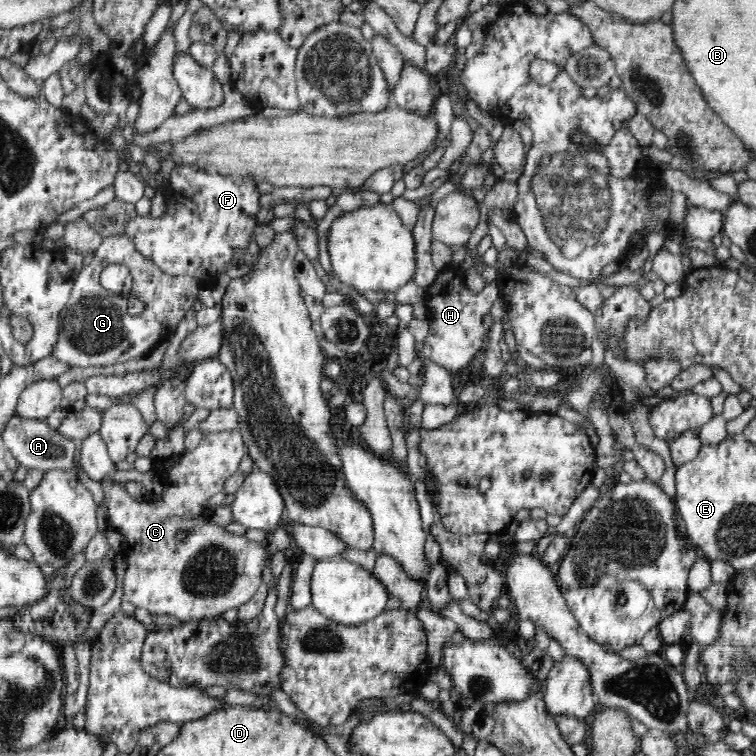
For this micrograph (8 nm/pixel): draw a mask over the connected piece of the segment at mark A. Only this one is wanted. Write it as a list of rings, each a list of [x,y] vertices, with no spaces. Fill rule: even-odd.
[[[16,410],[12,419],[7,423],[7,428],[2,432],[1,439],[4,446],[12,453],[15,460],[26,468],[36,468],[45,473],[48,471],[72,470],[74,468],[74,452],[76,444],[72,440],[56,433],[44,421],[24,421],[16,415]]]

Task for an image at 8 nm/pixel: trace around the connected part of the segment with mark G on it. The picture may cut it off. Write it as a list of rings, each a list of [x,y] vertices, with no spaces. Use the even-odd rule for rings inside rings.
[[[112,235],[103,237],[100,246],[93,253],[90,264],[83,266],[73,282],[72,292],[69,300],[61,311],[60,328],[58,328],[58,342],[54,346],[53,357],[58,361],[65,362],[70,367],[90,367],[90,366],[110,366],[114,364],[128,362],[128,360],[146,356],[150,350],[154,350],[159,343],[169,340],[176,332],[176,326],[184,320],[186,312],[196,301],[198,290],[196,279],[188,276],[170,276],[156,267],[148,258],[145,258],[133,246],[133,242],[128,235]],[[109,264],[123,264],[130,269],[132,275],[131,292],[144,302],[144,311],[132,315],[128,312],[128,297],[125,294],[118,295],[108,292],[100,284],[100,275],[102,270]]]

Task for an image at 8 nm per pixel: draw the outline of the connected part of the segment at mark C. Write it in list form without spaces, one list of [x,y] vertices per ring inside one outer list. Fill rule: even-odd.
[[[219,431],[216,433],[204,433],[202,434],[201,442],[194,448],[194,450],[183,450],[173,458],[164,459],[157,464],[158,472],[165,476],[165,480],[168,481],[168,486],[164,488],[164,495],[158,500],[152,500],[150,497],[142,502],[137,502],[127,493],[125,484],[115,482],[110,475],[106,475],[100,481],[104,492],[104,505],[108,509],[108,524],[113,525],[123,535],[123,553],[127,563],[126,572],[123,579],[123,595],[122,600],[132,602],[136,608],[144,608],[149,610],[152,616],[159,614],[171,614],[180,621],[190,620],[210,620],[212,618],[221,617],[226,610],[232,610],[232,608],[240,608],[243,604],[246,604],[255,594],[257,588],[260,586],[260,580],[262,580],[262,569],[264,563],[268,562],[268,540],[267,541],[252,541],[245,537],[245,535],[235,535],[229,533],[226,527],[216,526],[211,522],[211,517],[207,510],[207,504],[213,495],[223,492],[223,486],[226,480],[233,474],[238,472],[238,466],[240,466],[240,460],[244,458],[244,453],[247,452],[247,448],[243,444],[243,439],[240,434],[235,431]],[[179,532],[184,533],[184,537],[178,539]]]

